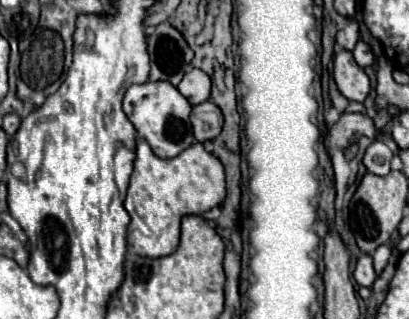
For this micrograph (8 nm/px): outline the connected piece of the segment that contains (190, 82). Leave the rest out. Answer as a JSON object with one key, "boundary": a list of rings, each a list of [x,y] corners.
{"boundary":[[[192,68],[178,84],[178,90],[188,98],[190,104],[200,104],[210,98],[210,86],[210,76],[200,68]]]}

